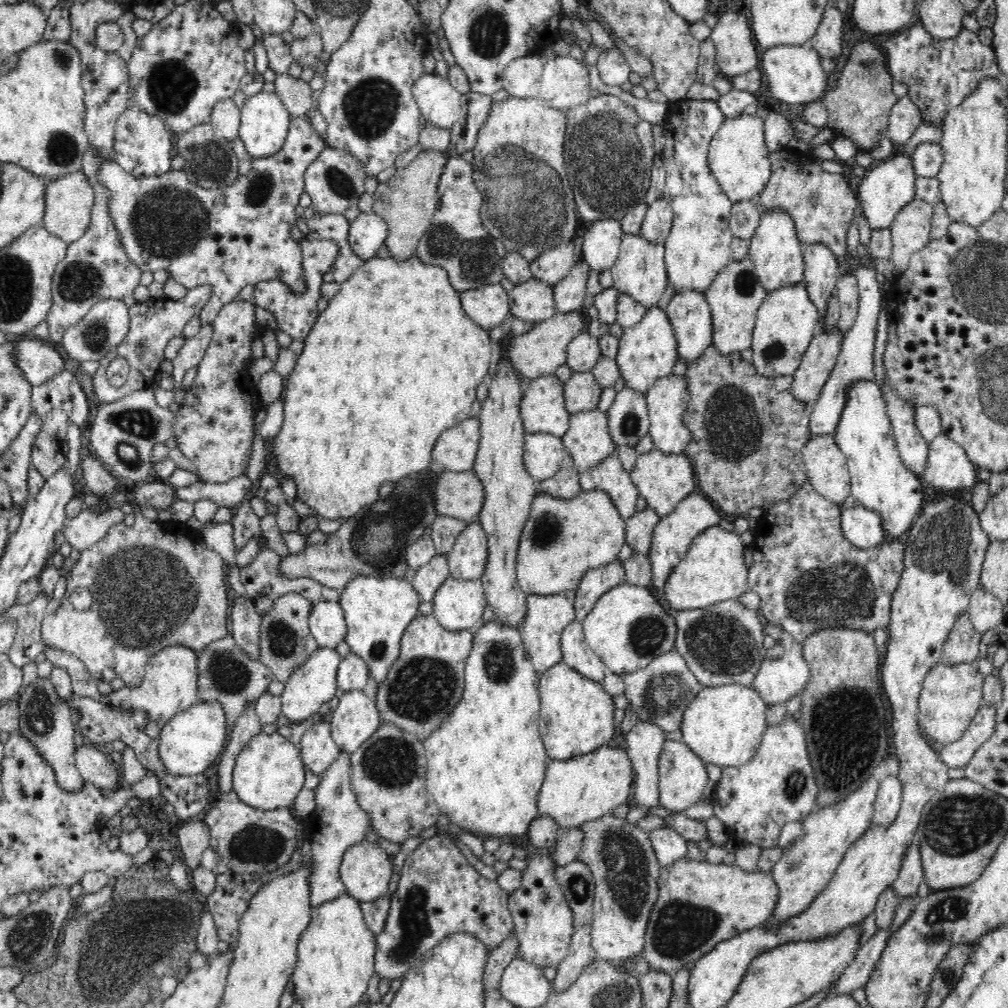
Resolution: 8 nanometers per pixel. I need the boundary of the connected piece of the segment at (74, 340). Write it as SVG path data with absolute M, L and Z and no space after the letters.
M106 299L96 302L75 326L66 330L62 338L62 348L70 358L80 362L100 360L108 350L119 347L130 330L130 310L122 299Z

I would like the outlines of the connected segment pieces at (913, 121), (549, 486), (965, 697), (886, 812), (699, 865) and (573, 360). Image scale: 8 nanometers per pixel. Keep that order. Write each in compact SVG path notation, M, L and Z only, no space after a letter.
M904 95L892 106L888 117L888 137L899 148L914 134L914 130L920 126L921 116L918 107Z
M567 454L553 477L537 482L537 492L552 494L554 498L574 498L582 491L579 474L580 472L576 470L572 457Z
M939 662L926 673L918 698L918 722L922 732L943 746L956 742L965 733L970 721L984 704L982 684L985 676L973 663L953 665Z
M886 776L880 782L875 797L873 823L887 827L898 818L901 806L902 784L896 776Z
M686 856L674 864L661 867L658 887L659 895L651 908L641 956L648 962L651 970L662 971L671 976L682 967L688 967L690 970L700 957L708 954L720 941L764 926L778 900L778 886L769 872L755 870L748 873L734 864L711 864L706 860L698 862L696 858L690 859Z
M586 331L578 334L578 337L567 346L565 364L574 373L591 371L602 356L598 342L598 338L591 336Z

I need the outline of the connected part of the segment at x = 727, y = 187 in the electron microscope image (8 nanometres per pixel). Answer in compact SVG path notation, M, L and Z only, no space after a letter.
M740 114L736 118L728 118L710 141L707 159L710 172L722 187L724 194L733 202L751 199L760 194L771 175L770 152L767 150L764 138L764 121L756 114Z

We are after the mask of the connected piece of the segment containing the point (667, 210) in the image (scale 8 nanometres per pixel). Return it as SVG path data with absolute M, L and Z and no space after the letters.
M660 198L647 205L647 211L641 224L641 236L655 243L662 243L668 238L673 223L673 210L665 198Z

